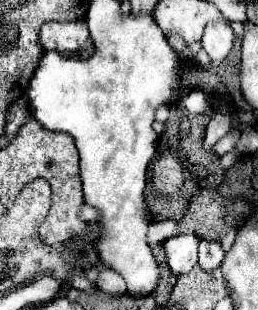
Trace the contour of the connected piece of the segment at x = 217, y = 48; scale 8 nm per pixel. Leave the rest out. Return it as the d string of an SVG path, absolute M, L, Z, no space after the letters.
M218 22L218 24L208 26L208 30L204 32L204 38L202 38L202 46L204 46L206 54L210 56L212 68L218 68L234 46L234 32L232 32L230 24Z

